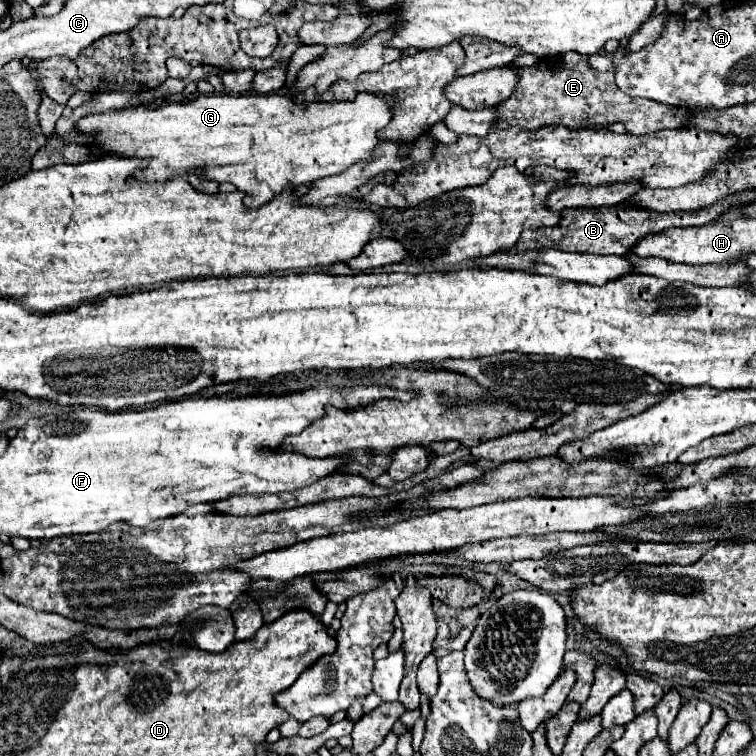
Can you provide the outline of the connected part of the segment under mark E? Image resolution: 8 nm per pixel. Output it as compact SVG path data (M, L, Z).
M578 52L540 58L536 66L516 70L520 74L518 86L508 100L498 104L496 126L500 128L520 126L524 130L534 130L548 124L562 124L572 130L606 130L610 124L622 122L630 134L652 134L662 128L684 128L692 120L692 112L686 108L670 108L666 104L654 104L654 100L634 100L618 92L614 72L592 70L586 64L586 56Z

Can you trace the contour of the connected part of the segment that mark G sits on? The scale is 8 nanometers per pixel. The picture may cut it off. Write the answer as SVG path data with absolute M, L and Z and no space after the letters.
M358 92L354 100L346 100L346 102L310 102L308 106L304 106L302 102L292 100L290 96L282 96L282 94L270 94L270 96L262 96L262 94L242 94L242 96L230 96L230 94L208 94L208 96L198 96L194 102L186 102L186 104L166 104L160 108L130 108L130 110L118 110L118 112L104 112L104 114L92 114L86 116L78 122L78 130L82 132L92 132L94 134L94 144L100 146L106 152L114 152L120 156L140 156L140 158L152 158L150 166L144 170L136 172L138 180L150 180L150 182L162 182L168 180L172 176L182 176L188 172L202 172L204 178L218 178L218 182L232 182L238 190L246 192L246 206L248 208L258 208L266 202L270 202L276 192L282 192L282 188L286 184L294 184L294 186L302 186L308 184L312 180L324 178L324 176L334 176L338 172L344 172L346 168L350 168L350 164L356 164L360 160L372 160L374 156L374 148L378 144L378 130L382 130L390 120L392 120L392 106L394 100L398 98L398 94L372 94L372 92Z

